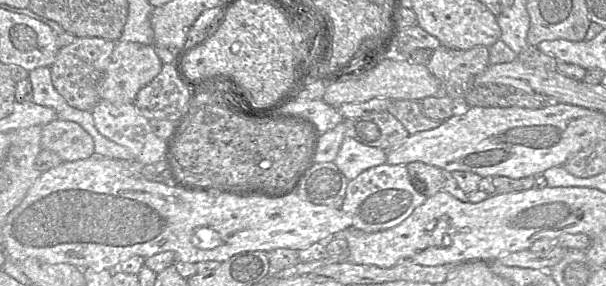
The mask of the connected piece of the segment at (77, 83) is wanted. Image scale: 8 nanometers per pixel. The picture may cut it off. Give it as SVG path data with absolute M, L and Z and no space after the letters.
M84 37L75 38L71 44L58 50L56 59L50 66L51 79L54 88L71 107L79 110L92 111L92 109L99 103L100 84L104 78L106 68L109 64L109 58L114 47L115 41L113 40L101 37Z

